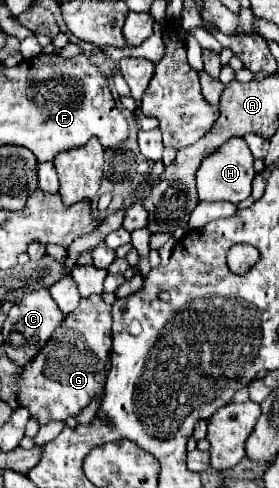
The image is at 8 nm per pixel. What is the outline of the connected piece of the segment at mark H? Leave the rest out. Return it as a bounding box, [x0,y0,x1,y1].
[195,139,255,203]

